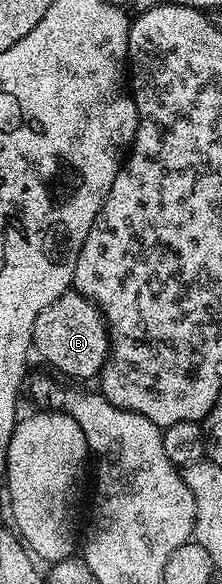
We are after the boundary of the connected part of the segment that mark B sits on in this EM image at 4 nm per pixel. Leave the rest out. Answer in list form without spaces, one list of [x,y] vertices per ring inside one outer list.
[[[70,289],[35,317],[32,350],[36,354],[38,351],[69,379],[96,380],[109,360],[109,329],[105,317],[90,299]]]

